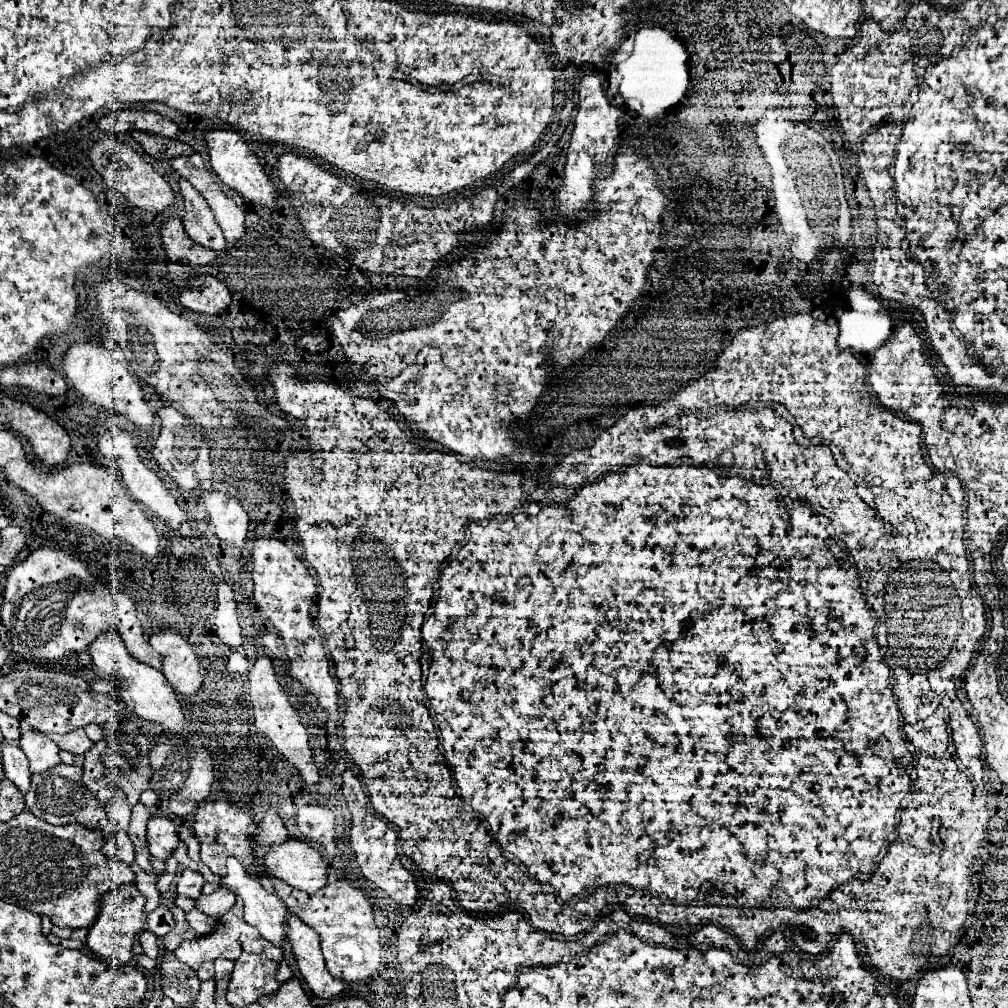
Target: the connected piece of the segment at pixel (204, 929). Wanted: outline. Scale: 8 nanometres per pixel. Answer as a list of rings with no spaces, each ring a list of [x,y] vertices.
[[[197,909],[187,913],[187,923],[197,933],[197,937],[207,937],[215,927],[215,919],[211,919],[209,915],[205,915],[205,913],[197,911]]]

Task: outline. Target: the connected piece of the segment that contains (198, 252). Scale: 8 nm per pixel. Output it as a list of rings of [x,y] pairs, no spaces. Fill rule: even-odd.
[[[175,217],[167,219],[167,223],[163,225],[161,239],[171,261],[193,265],[193,267],[207,267],[215,261],[215,253],[191,241],[183,229],[183,223]]]

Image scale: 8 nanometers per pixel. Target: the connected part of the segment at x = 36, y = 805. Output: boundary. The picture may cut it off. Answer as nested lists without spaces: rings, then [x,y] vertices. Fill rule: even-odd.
[[[59,765],[57,769],[49,769],[47,773],[33,775],[31,791],[29,795],[25,795],[25,809],[51,825],[79,823],[89,829],[99,829],[103,835],[109,835],[113,831],[113,823],[109,821],[105,809],[97,805],[97,799],[85,789],[81,775],[83,769],[75,765]]]

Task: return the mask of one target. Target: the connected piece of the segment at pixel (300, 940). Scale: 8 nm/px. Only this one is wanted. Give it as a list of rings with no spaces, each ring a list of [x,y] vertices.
[[[297,917],[287,919],[287,929],[287,939],[295,953],[295,961],[309,989],[321,999],[331,999],[339,995],[345,989],[345,983],[329,975],[319,947],[319,933]]]

